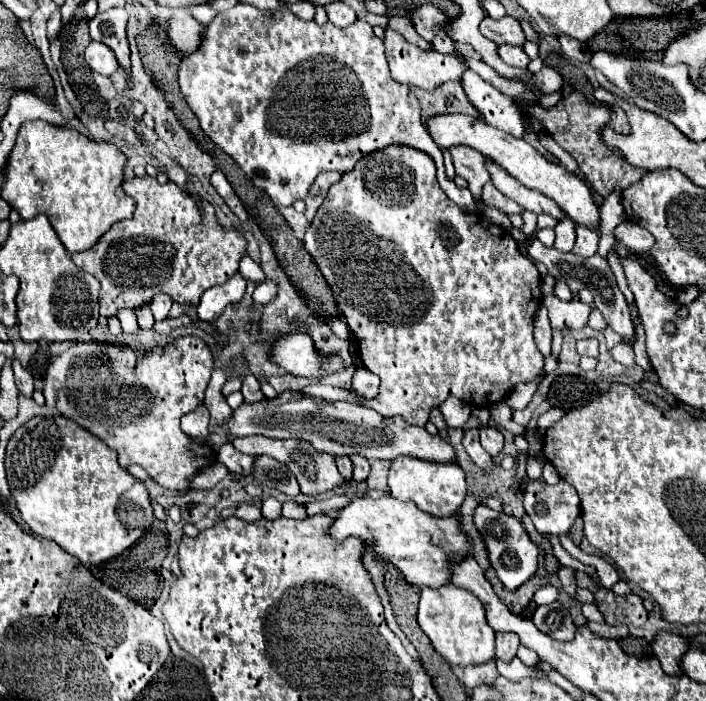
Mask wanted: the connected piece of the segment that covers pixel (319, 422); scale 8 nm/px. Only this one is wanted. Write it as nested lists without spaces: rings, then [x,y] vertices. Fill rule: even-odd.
[[[286,390],[274,400],[260,400],[260,402],[244,402],[238,410],[234,410],[232,422],[224,428],[216,430],[208,436],[208,444],[214,450],[220,444],[228,442],[230,436],[252,436],[262,434],[270,438],[300,438],[312,442],[312,446],[320,452],[328,452],[332,456],[346,456],[346,454],[360,454],[364,458],[380,458],[380,460],[394,460],[400,454],[422,458],[428,462],[454,462],[452,446],[442,440],[440,436],[430,436],[424,428],[412,426],[404,422],[400,416],[382,416],[376,410],[362,408],[348,402],[330,402],[314,396],[306,396],[300,392]]]

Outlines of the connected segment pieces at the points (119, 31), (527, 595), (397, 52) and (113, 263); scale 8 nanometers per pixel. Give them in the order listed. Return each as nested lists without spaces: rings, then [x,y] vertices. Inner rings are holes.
[[[110,8],[106,12],[98,12],[90,20],[90,36],[114,50],[118,64],[128,70],[130,68],[130,44],[126,40],[128,12],[124,8]]]
[[[488,568],[484,574],[486,574],[486,578],[490,580],[490,584],[494,586],[498,598],[500,598],[514,614],[522,614],[522,612],[526,610],[526,606],[532,602],[534,592],[536,592],[538,588],[542,588],[542,586],[548,584],[548,578],[534,576],[534,578],[530,578],[524,586],[520,586],[518,590],[512,592],[512,590],[504,590],[504,584],[500,582],[500,578],[496,578],[496,572],[494,572],[492,568]]]
[[[386,30],[384,46],[386,46],[386,58],[388,58],[392,78],[396,82],[400,82],[400,84],[418,86],[418,88],[424,88],[424,90],[434,90],[436,86],[440,86],[440,84],[444,84],[448,80],[460,80],[462,72],[466,68],[466,64],[462,64],[454,56],[440,54],[434,48],[432,50],[420,50],[418,46],[410,44],[408,40],[404,40],[404,36],[400,36],[394,30]]]
[[[132,178],[124,182],[124,192],[136,198],[136,212],[130,220],[114,224],[92,248],[72,254],[72,260],[82,270],[90,272],[100,282],[100,314],[116,316],[122,308],[140,308],[152,300],[154,294],[164,292],[174,302],[180,304],[198,304],[204,290],[224,284],[238,270],[240,256],[246,252],[246,238],[236,232],[222,228],[216,222],[214,208],[208,202],[198,204],[192,196],[184,194],[174,182],[160,186],[156,178]]]

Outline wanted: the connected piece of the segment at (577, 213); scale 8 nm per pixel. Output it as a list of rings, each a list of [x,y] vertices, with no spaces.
[[[446,114],[446,116],[430,118],[428,132],[442,150],[446,150],[454,144],[462,144],[462,146],[470,146],[470,148],[482,152],[484,156],[492,158],[496,164],[500,164],[504,170],[508,170],[508,174],[512,174],[516,180],[520,180],[526,188],[538,190],[538,192],[546,194],[548,198],[552,198],[574,224],[588,226],[590,230],[600,228],[600,206],[596,204],[592,190],[586,186],[586,182],[580,176],[568,172],[564,166],[556,166],[556,164],[548,162],[528,142],[516,140],[510,134],[496,130],[494,126],[488,126],[480,118],[466,116],[466,114]]]

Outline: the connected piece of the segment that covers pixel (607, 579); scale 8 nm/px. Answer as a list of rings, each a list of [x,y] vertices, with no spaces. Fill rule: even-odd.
[[[580,552],[578,560],[582,560],[582,562],[586,562],[586,564],[590,564],[590,566],[596,568],[596,574],[598,574],[598,578],[600,578],[600,582],[602,582],[604,588],[612,588],[620,580],[616,568],[610,562],[606,562],[604,558],[600,558],[600,556],[590,556],[590,554]]]

